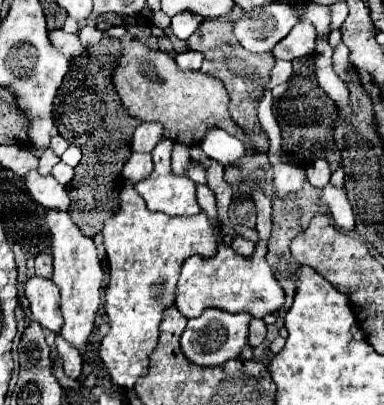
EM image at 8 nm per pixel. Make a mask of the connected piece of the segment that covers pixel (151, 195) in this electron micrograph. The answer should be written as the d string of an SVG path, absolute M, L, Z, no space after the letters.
M160 139L156 143L156 147L152 149L154 171L148 179L136 183L134 189L144 197L150 211L160 211L166 215L196 215L200 211L200 205L196 201L196 185L194 185L194 181L190 181L186 177L172 175L172 171L170 171L172 147L174 147L174 141L170 141L170 139Z

